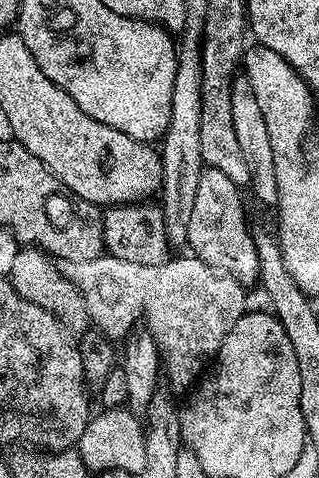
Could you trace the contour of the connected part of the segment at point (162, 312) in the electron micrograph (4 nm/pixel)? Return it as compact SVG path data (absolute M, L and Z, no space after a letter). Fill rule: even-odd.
M101 255L89 261L63 262L62 272L75 283L78 291L82 291L82 299L86 299L89 322L102 330L109 339L127 338L144 317L145 323L148 324L145 325L147 332L155 337L156 346L160 349L163 372L172 380L171 388L188 391L205 372L209 362L215 358L230 327L234 327L234 323L238 323L238 319L246 312L246 289L223 269L212 269L206 263L202 263L202 259L191 255L180 256L184 255L173 256L162 265L143 265L126 263L126 259L118 259L111 255Z

